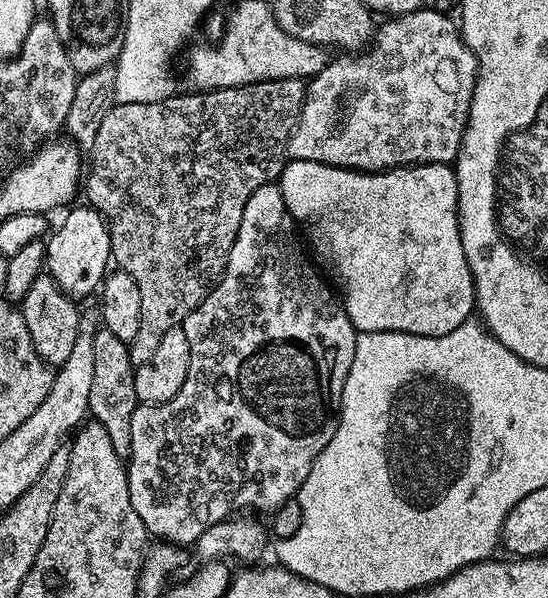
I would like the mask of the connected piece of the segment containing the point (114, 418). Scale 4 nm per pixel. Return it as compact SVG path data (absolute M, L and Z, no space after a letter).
M103 327L98 328L93 336L94 349L93 378L91 379L91 399L89 413L92 420L103 423L107 435L111 435L111 443L122 459L128 458L131 447L131 415L135 415L139 404L135 395L134 366L131 363L129 347L123 339L111 335Z

